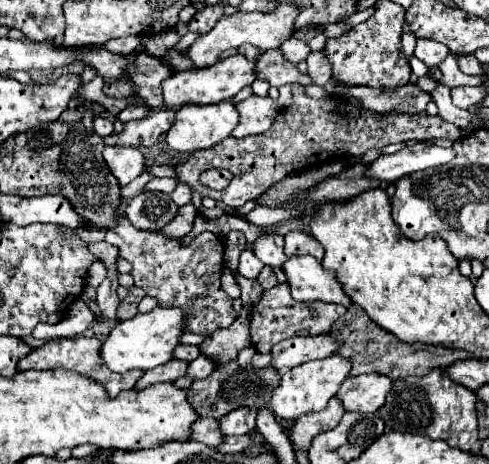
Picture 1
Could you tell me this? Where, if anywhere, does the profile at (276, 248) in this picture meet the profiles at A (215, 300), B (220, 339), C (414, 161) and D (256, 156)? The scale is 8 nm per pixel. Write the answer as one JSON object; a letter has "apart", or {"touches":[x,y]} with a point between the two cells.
{"A":"apart","B":"apart","C":"apart","D":"apart"}

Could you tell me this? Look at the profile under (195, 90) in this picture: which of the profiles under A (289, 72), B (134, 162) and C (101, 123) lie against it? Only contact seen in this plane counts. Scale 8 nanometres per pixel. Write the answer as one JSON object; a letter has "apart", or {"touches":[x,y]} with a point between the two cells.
{"A":{"touches":[255,69]},"B":"apart","C":"apart"}

